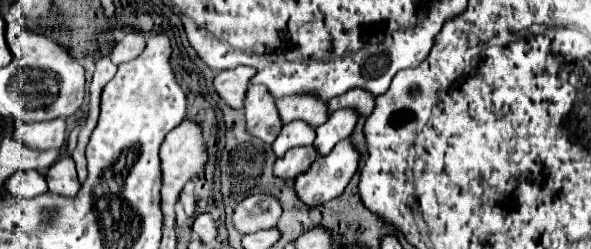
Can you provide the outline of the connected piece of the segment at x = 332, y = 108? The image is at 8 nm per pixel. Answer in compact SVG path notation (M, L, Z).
M356 88L356 90L348 90L344 96L336 96L328 102L328 116L340 108L352 108L356 110L360 116L368 116L374 110L374 98L372 94Z

